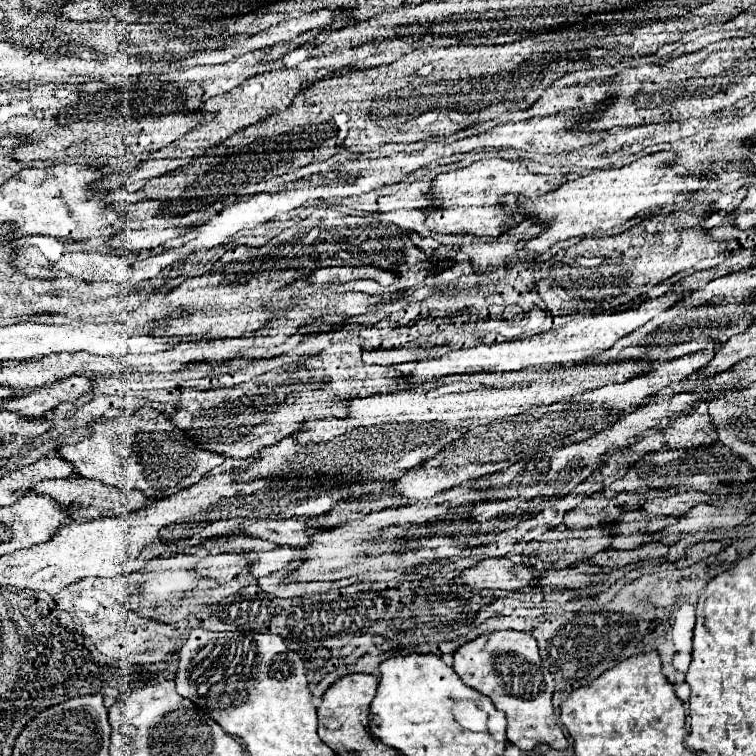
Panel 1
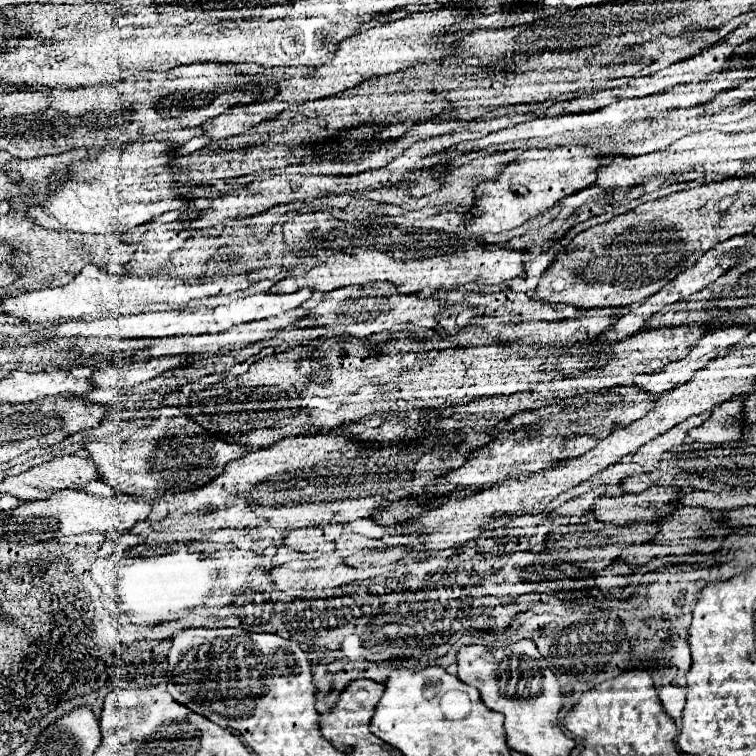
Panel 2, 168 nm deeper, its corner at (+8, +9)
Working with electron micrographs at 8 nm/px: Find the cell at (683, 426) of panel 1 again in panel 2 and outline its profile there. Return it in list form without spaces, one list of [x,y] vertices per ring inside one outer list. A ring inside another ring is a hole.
[[[727,400],[713,408],[711,416],[697,428],[689,430],[689,440],[707,442],[707,444],[723,444],[741,440],[741,422],[743,422],[743,404],[739,400]]]

